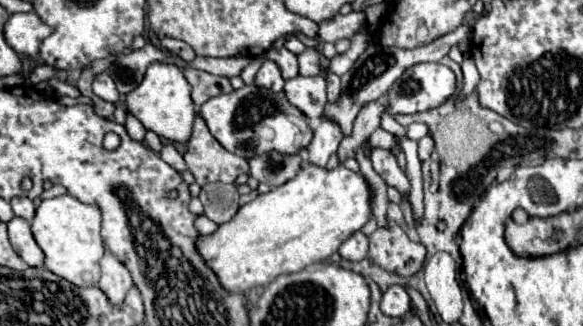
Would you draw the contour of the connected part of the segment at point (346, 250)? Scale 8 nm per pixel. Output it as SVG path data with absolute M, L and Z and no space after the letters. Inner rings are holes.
M356 231L350 239L346 239L340 245L338 253L344 259L348 259L348 261L360 261L360 259L364 259L368 255L368 237L362 231Z

